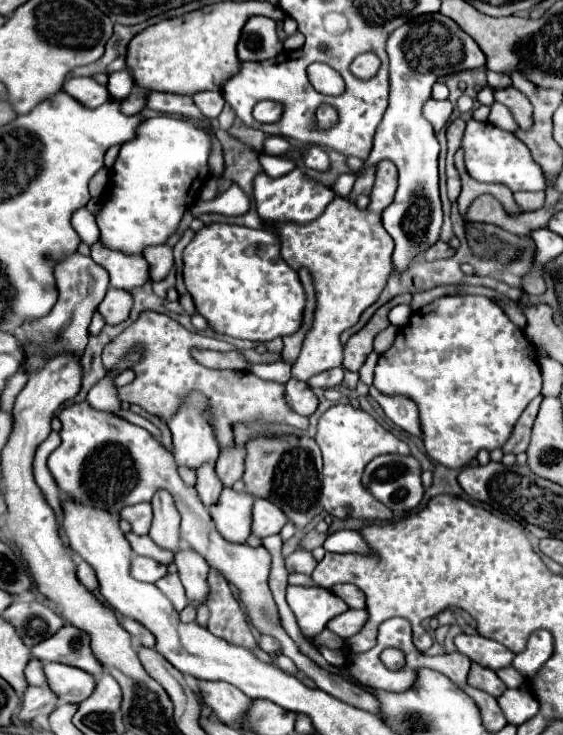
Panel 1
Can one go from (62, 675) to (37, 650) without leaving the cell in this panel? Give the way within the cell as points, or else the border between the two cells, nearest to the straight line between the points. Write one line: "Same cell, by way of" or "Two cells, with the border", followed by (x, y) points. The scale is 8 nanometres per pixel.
Two cells, with the border (44, 663), (56, 662), (80, 668), (91, 674), (96, 681)

